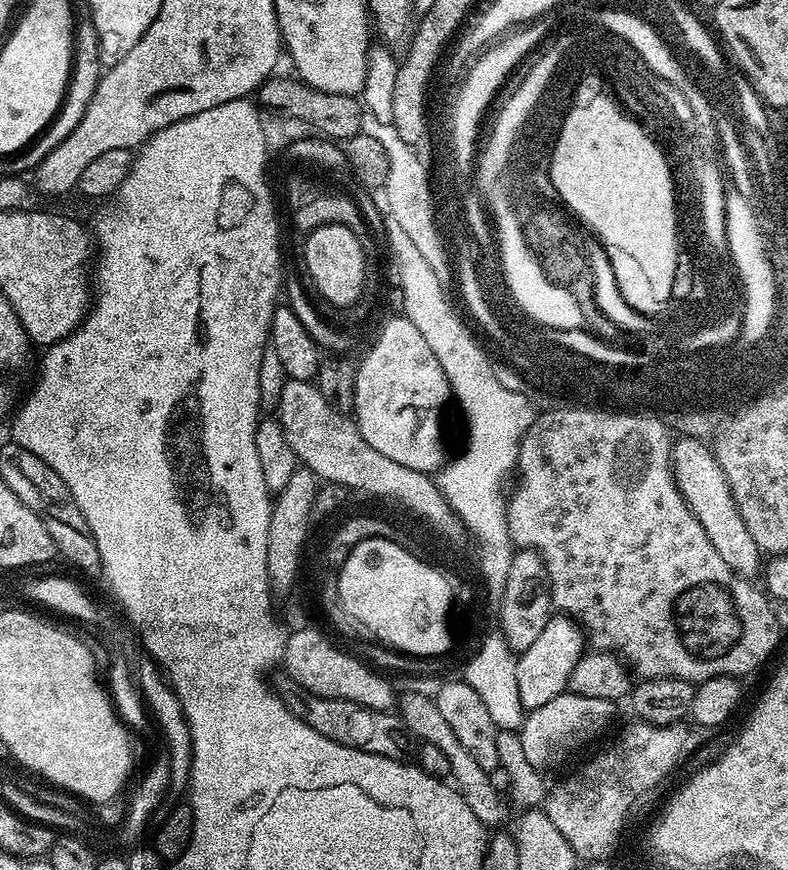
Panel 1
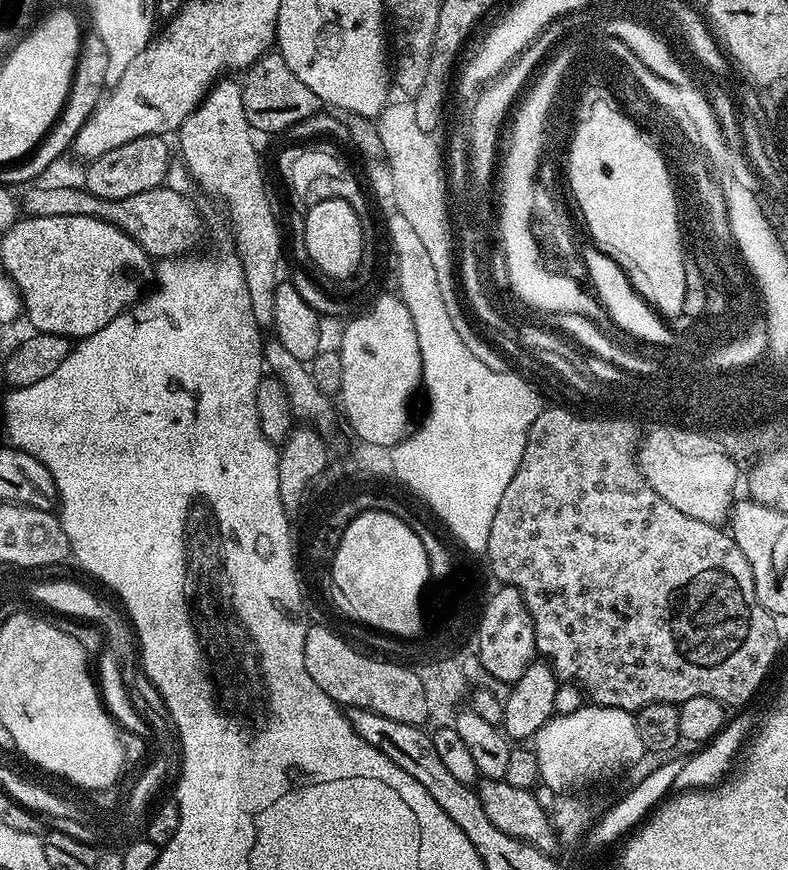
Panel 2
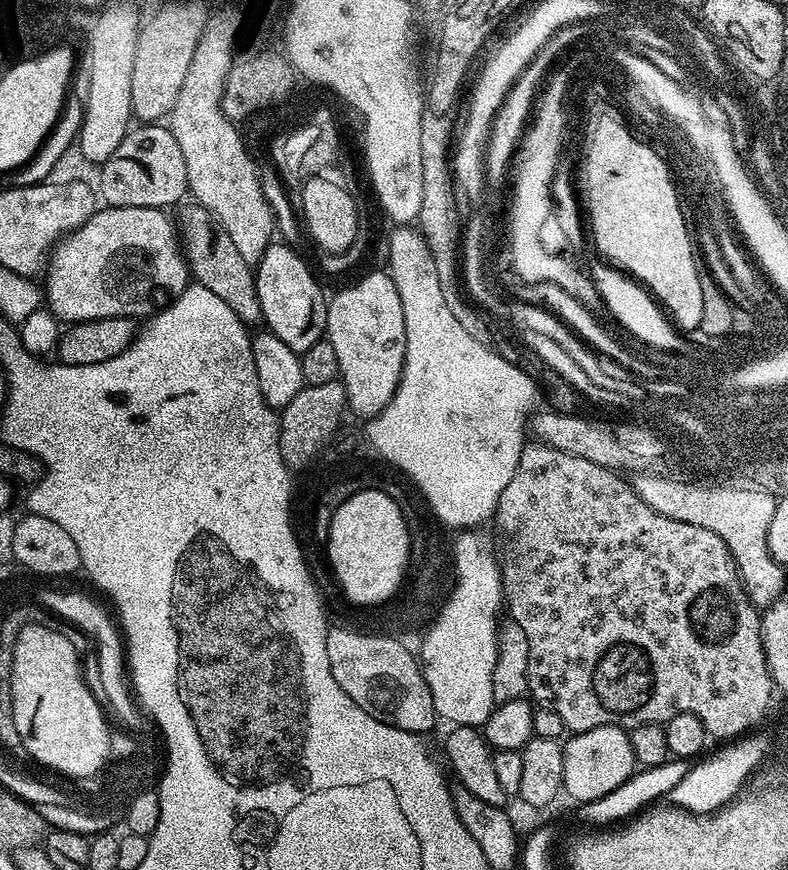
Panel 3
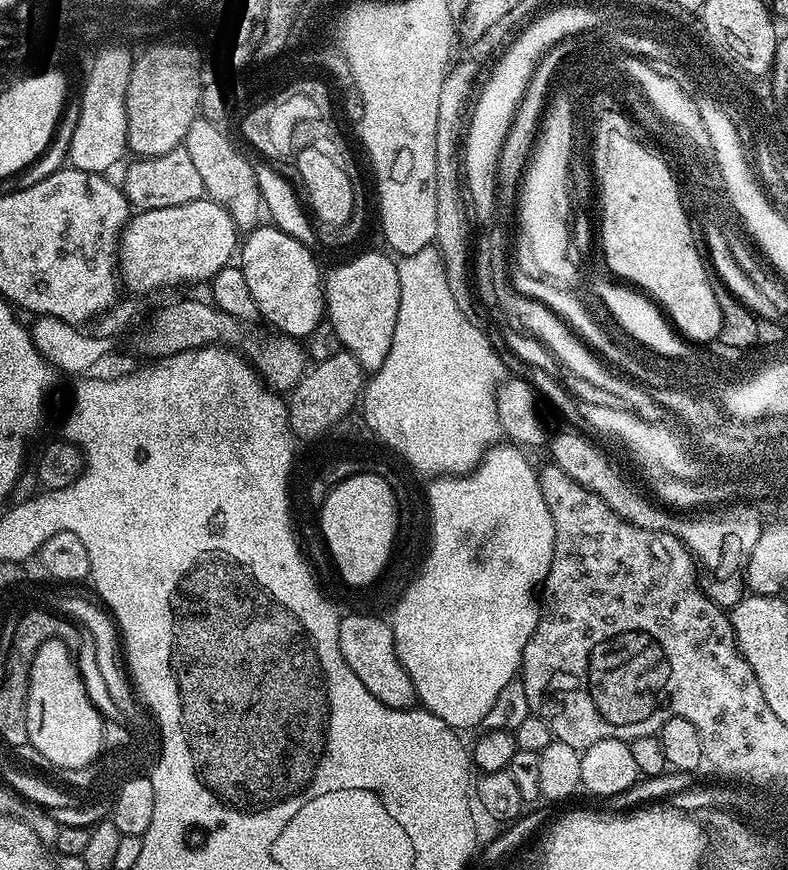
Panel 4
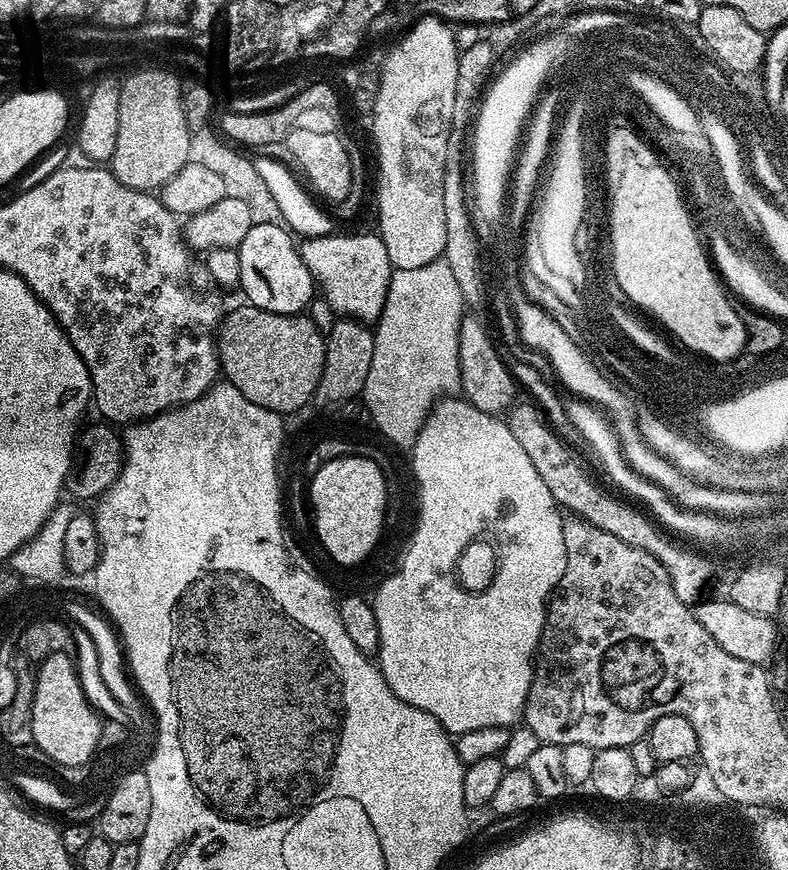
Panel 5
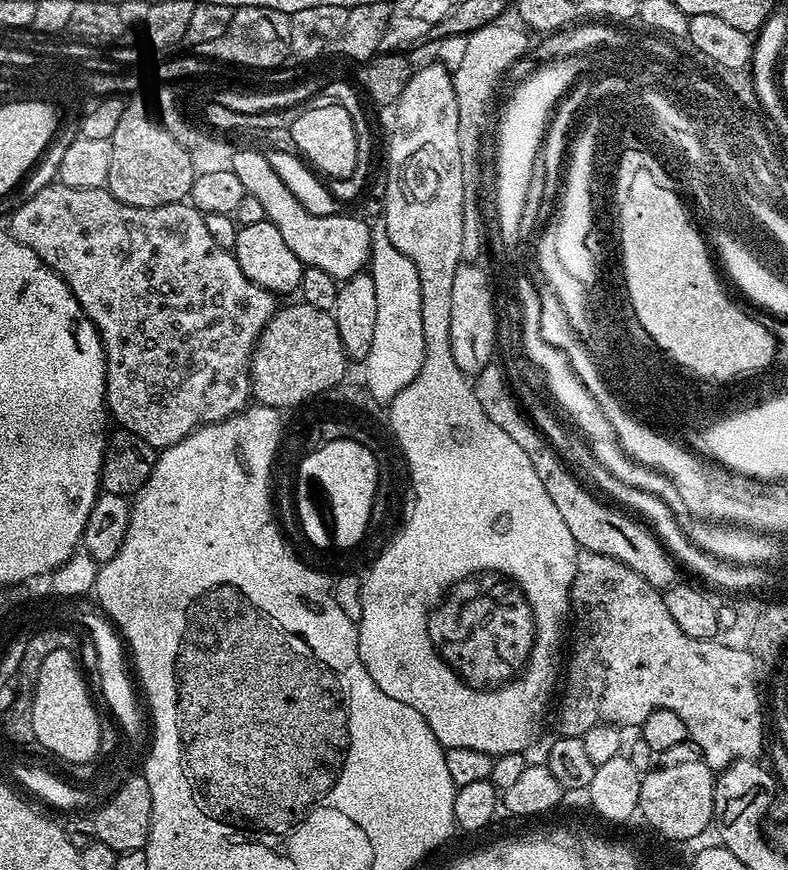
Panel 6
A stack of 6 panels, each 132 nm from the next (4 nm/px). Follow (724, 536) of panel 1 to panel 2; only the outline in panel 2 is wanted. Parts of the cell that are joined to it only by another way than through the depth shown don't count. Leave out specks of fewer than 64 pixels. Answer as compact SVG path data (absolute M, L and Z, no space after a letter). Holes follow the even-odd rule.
M690 430L654 432L644 446L643 463L640 472L646 482L650 482L653 490L662 494L662 498L666 498L674 510L682 510L682 514L690 514L690 518L698 518L698 522L717 526L729 519L737 495L738 464L711 436Z

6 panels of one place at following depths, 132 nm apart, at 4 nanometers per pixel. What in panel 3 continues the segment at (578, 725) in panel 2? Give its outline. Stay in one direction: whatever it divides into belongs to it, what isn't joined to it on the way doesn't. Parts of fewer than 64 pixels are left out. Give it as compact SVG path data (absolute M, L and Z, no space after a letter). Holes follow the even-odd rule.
M613 724L569 735L563 741L563 746L564 788L579 800L580 804L590 803L592 800L600 799L610 794L611 791L617 790L632 777L638 768L628 732Z

